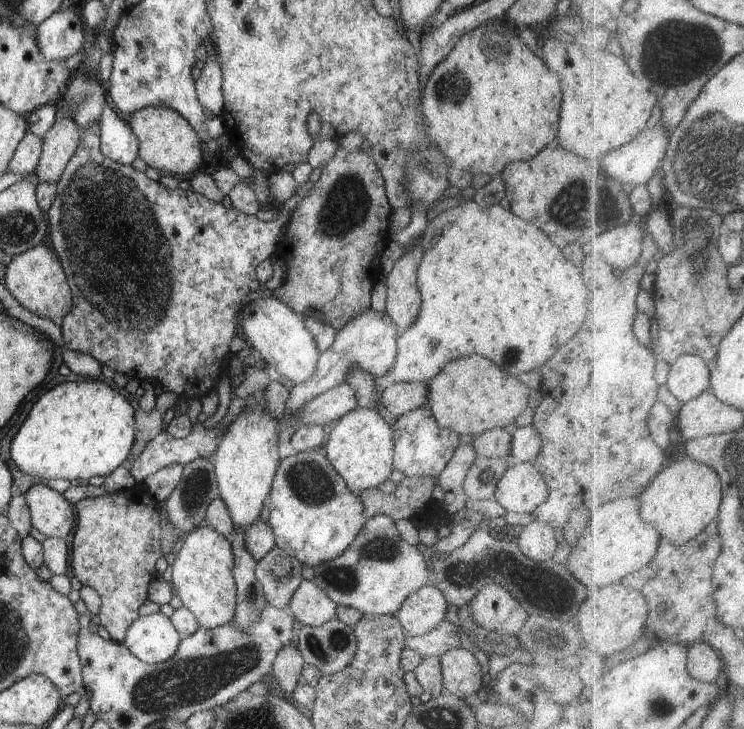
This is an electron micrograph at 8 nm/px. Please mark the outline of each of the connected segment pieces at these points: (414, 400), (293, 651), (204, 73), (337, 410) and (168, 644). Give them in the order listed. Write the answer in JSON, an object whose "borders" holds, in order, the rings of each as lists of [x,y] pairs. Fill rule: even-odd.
{"borders":[[[[425,381],[389,383],[381,392],[380,401],[392,416],[402,416],[427,404],[428,384]]],[[[288,643],[278,651],[271,666],[271,673],[278,681],[278,686],[290,695],[298,685],[299,676],[305,664],[305,660],[294,643]]],[[[208,56],[205,64],[199,65],[199,77],[195,79],[195,91],[200,104],[210,110],[216,118],[220,118],[223,105],[222,71],[218,64],[218,58]]],[[[344,382],[336,388],[315,396],[297,414],[298,427],[320,425],[328,422],[335,424],[339,418],[357,407],[357,398],[351,386]]],[[[159,612],[139,616],[128,627],[123,644],[136,658],[156,664],[172,658],[181,640],[170,617]]]]}

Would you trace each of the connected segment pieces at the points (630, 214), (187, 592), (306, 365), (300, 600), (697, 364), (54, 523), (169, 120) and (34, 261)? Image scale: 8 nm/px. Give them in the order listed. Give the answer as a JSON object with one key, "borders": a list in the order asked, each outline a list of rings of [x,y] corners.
{"borders":[[[[554,139],[550,146],[545,146],[534,158],[526,162],[516,161],[506,166],[501,172],[505,186],[504,204],[526,222],[534,223],[543,230],[549,239],[561,250],[575,253],[587,240],[602,236],[610,229],[628,224],[634,218],[633,198],[624,192],[623,182],[612,178],[602,168],[601,162],[593,163],[591,158],[583,159],[569,153]]],[[[218,497],[206,509],[204,524],[182,542],[172,563],[170,583],[183,606],[197,618],[200,627],[213,629],[229,624],[235,613],[237,586],[233,579],[235,556],[227,536],[236,528],[226,503]]],[[[274,296],[246,303],[242,307],[239,324],[242,326],[245,340],[251,342],[250,347],[258,350],[266,366],[272,366],[292,387],[313,377],[321,350],[306,328],[304,318],[286,303],[280,302]]],[[[302,579],[290,599],[288,610],[303,625],[324,624],[337,614],[337,604],[312,579]]],[[[686,353],[671,367],[667,386],[685,404],[713,388],[713,368],[702,355]]],[[[42,483],[31,486],[24,494],[31,525],[45,537],[64,539],[74,528],[74,512],[63,493]]],[[[147,106],[133,112],[128,124],[139,142],[138,156],[160,174],[182,176],[195,172],[202,164],[201,138],[179,112],[168,107]]],[[[43,242],[13,257],[7,265],[3,283],[26,310],[52,322],[62,320],[73,307],[70,287],[59,258]]]]}

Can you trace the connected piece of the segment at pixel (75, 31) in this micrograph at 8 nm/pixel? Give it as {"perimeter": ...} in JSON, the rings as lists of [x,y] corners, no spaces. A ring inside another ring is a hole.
{"perimeter":[[[74,5],[63,11],[58,10],[37,26],[35,39],[42,56],[45,56],[47,61],[65,61],[68,57],[76,54],[76,52],[80,52],[84,48],[83,22],[74,10]]]}

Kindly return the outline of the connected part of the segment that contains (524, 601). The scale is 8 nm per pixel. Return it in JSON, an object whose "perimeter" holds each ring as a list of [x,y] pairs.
{"perimeter":[[[485,524],[474,531],[462,547],[431,563],[430,584],[434,584],[442,592],[448,604],[455,604],[458,608],[468,605],[485,586],[496,582],[506,588],[529,615],[571,623],[589,591],[561,561],[533,561],[521,552],[509,533],[494,538],[490,536],[489,528]]]}

